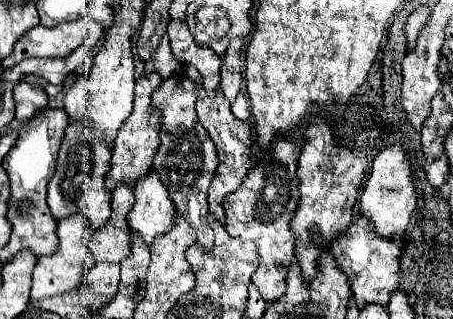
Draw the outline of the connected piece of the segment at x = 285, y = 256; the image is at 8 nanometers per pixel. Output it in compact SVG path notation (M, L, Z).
M279 139L275 145L263 153L265 161L259 161L251 173L243 179L241 187L225 197L225 217L227 217L227 233L231 237L253 239L259 251L259 265L253 273L253 285L261 293L261 297L271 303L277 301L287 285L285 277L293 263L295 253L295 237L291 233L291 217L299 205L299 179L297 179L297 161L295 161L295 145L289 139Z

